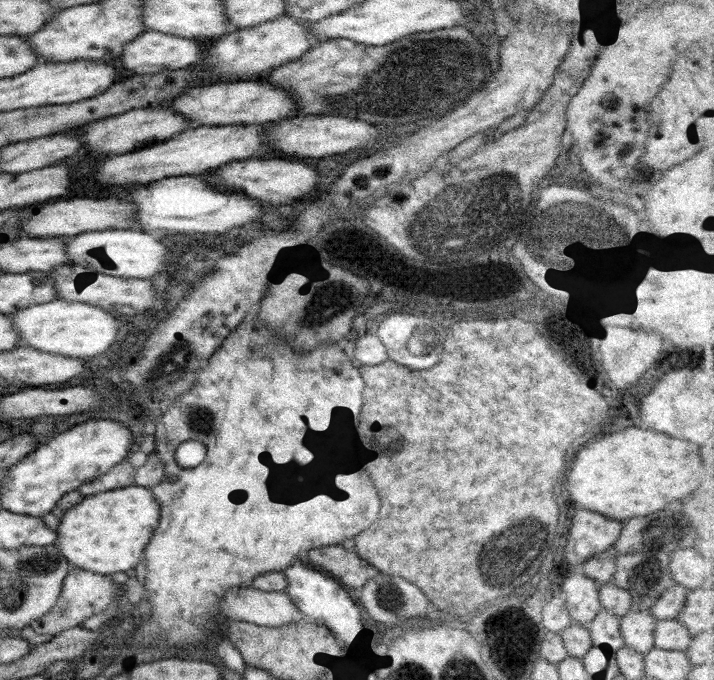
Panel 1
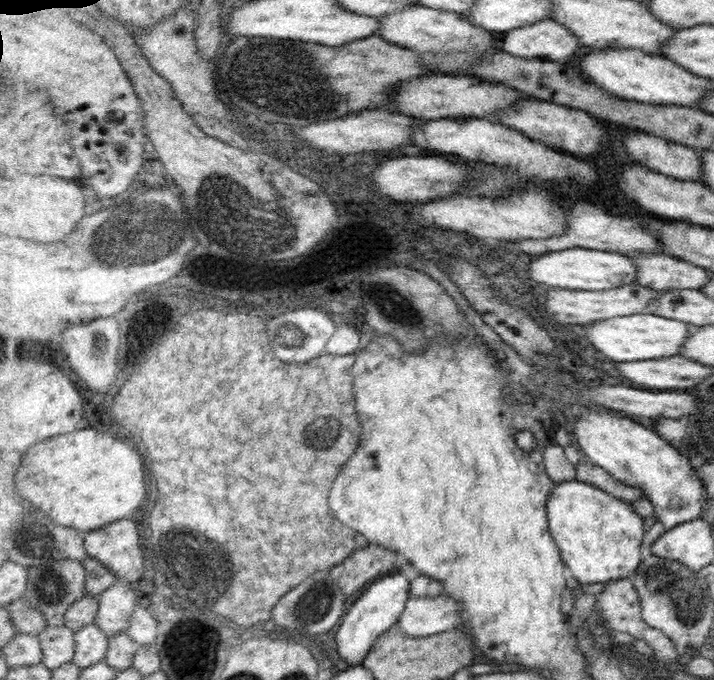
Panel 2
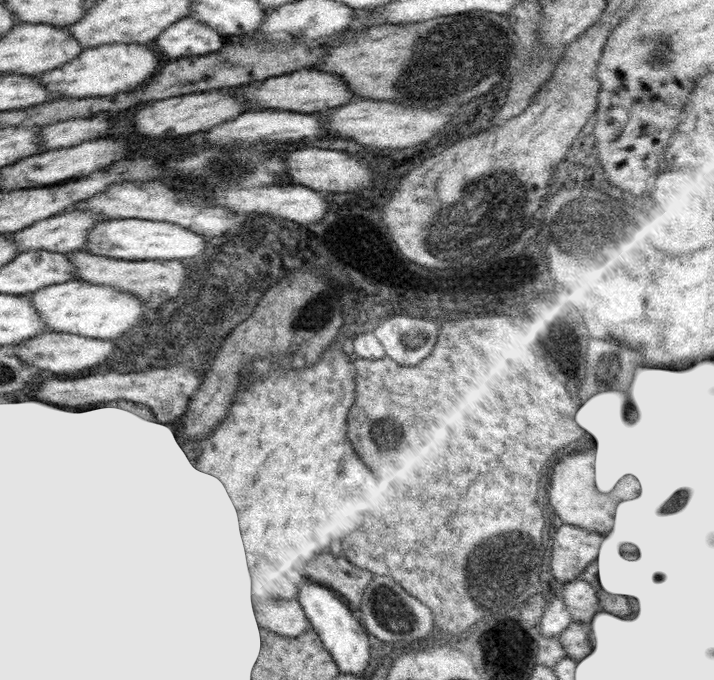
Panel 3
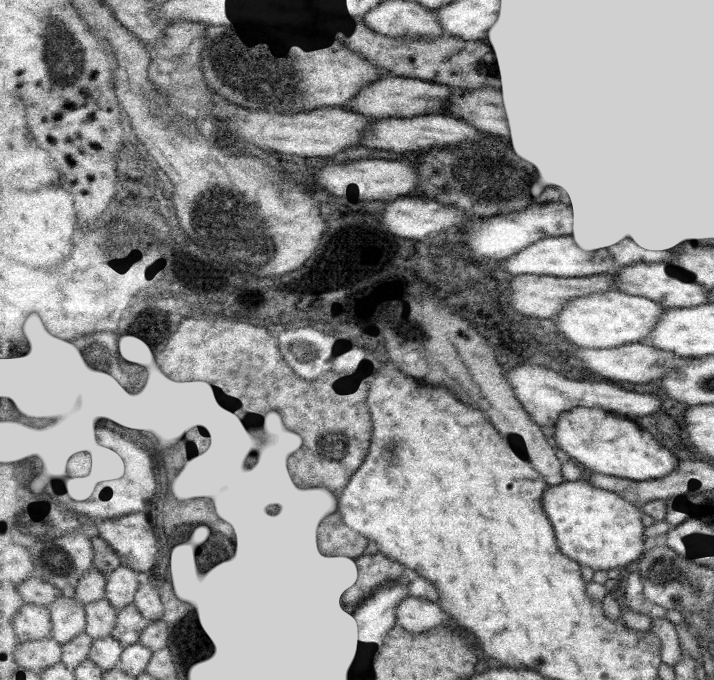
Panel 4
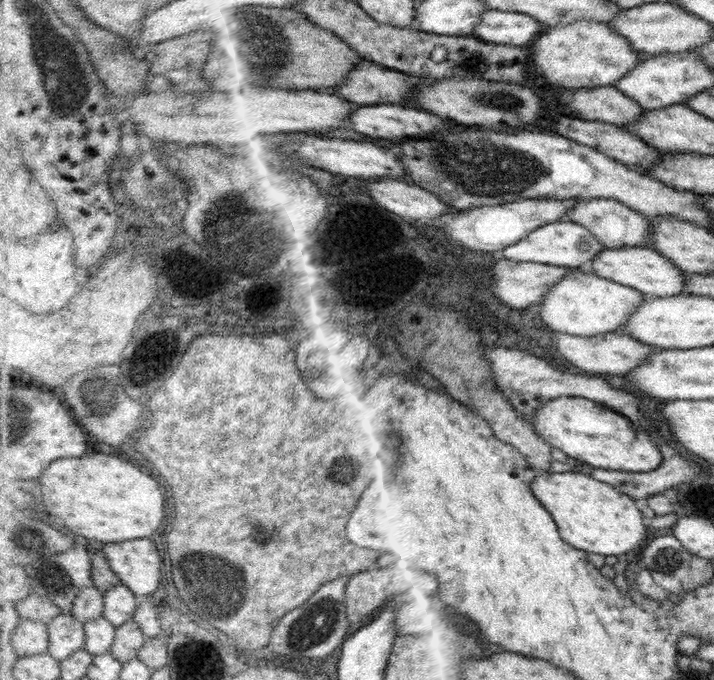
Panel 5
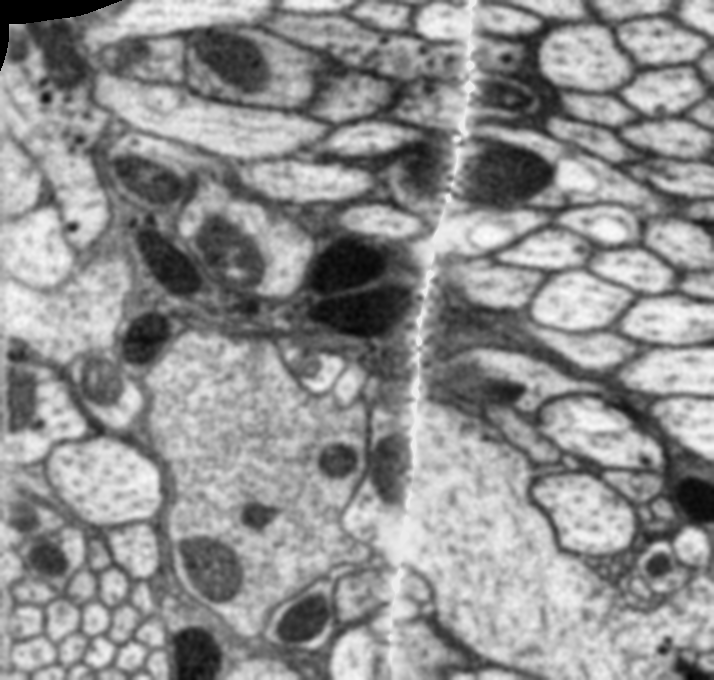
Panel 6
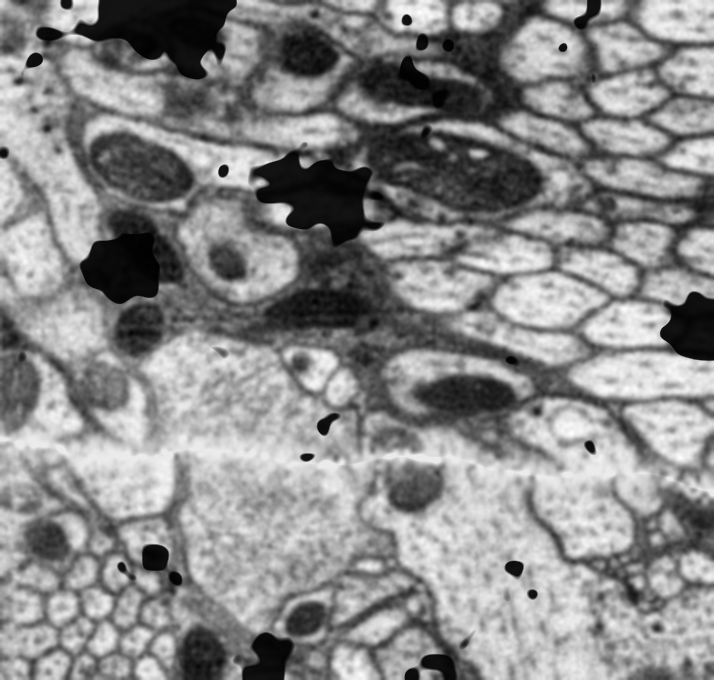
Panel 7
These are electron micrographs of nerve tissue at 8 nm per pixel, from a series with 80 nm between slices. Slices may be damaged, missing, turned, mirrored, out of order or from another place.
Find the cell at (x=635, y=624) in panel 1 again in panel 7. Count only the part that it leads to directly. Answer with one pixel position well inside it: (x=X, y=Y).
(x=64, y=607)

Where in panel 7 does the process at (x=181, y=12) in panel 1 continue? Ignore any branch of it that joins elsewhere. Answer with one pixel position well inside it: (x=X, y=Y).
(x=414, y=11)

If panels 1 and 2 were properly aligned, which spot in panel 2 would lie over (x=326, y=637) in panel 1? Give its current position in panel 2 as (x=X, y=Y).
(x=378, y=643)

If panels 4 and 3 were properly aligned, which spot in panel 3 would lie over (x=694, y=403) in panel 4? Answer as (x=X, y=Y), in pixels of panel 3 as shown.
(x=18, y=393)

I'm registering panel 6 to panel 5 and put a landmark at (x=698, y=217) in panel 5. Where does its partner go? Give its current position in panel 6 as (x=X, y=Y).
(x=706, y=223)

